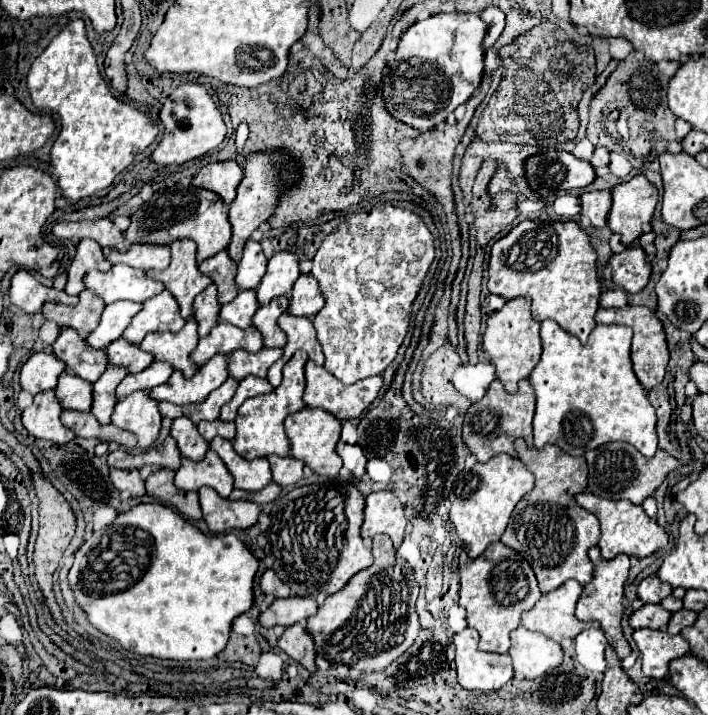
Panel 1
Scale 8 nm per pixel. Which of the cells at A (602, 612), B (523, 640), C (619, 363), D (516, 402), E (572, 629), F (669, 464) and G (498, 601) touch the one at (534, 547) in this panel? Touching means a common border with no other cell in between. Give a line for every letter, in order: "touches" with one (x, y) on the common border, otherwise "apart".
A: touches (592, 564)
B: apart
C: touches (559, 447)
D: touches (524, 441)
E: touches (562, 583)
F: touches (587, 471)
G: touches (526, 561)

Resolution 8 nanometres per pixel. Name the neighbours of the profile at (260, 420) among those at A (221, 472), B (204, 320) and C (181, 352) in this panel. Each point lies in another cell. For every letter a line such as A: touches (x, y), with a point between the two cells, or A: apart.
A: apart
B: apart
C: apart

